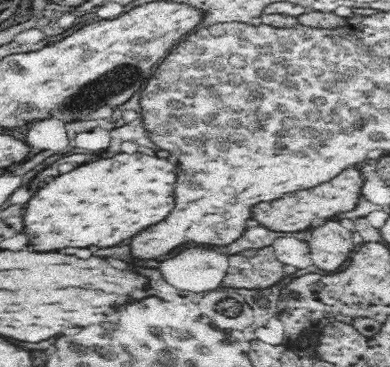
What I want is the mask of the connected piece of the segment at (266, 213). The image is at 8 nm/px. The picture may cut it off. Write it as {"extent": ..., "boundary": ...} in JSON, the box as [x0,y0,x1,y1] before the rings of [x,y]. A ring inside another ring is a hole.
{"extent":[253,167,365,233],"boundary":[[[349,167],[343,173],[339,173],[335,179],[331,179],[329,183],[321,183],[319,187],[307,189],[307,191],[283,195],[281,199],[275,199],[271,203],[255,205],[253,207],[253,219],[271,231],[291,233],[291,231],[307,230],[307,225],[311,225],[315,219],[329,219],[337,213],[345,213],[345,211],[355,209],[355,205],[359,203],[359,197],[361,197],[363,181],[365,181],[363,173],[357,171],[355,167]]]}

